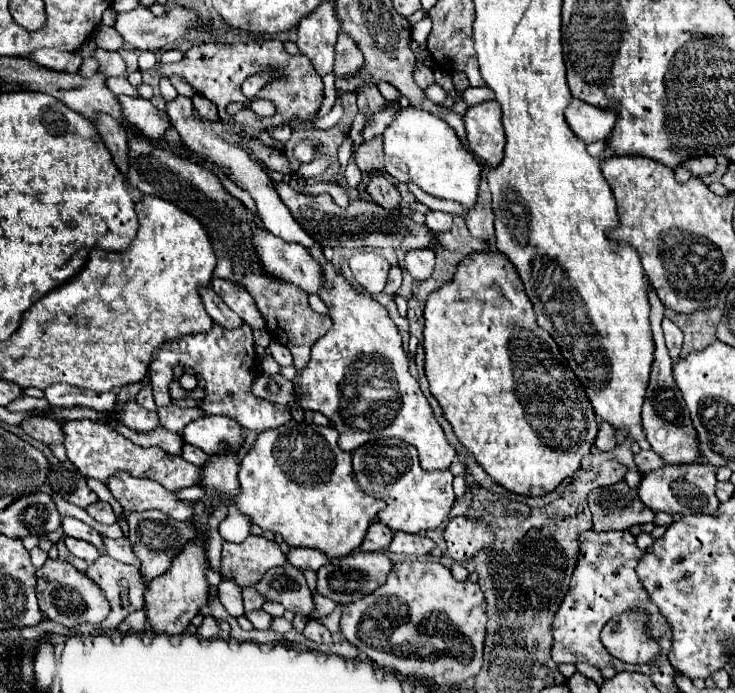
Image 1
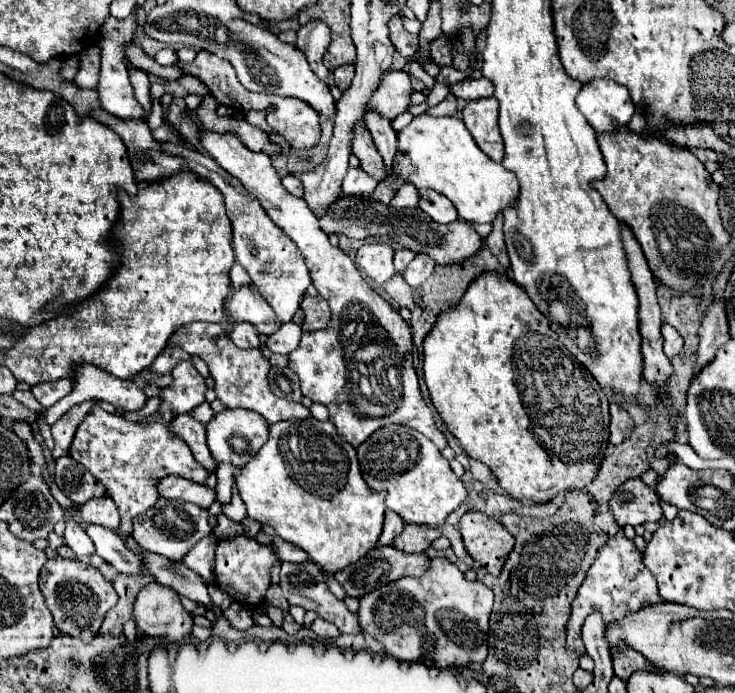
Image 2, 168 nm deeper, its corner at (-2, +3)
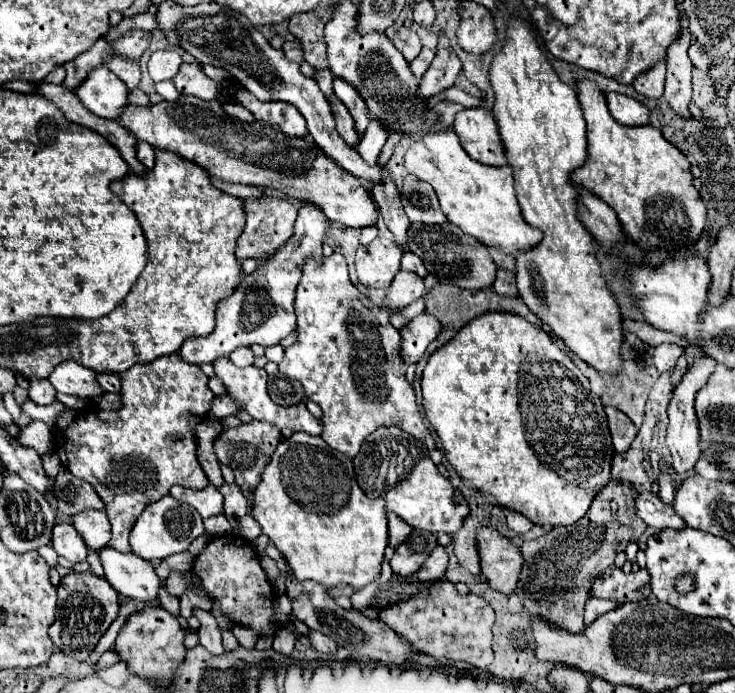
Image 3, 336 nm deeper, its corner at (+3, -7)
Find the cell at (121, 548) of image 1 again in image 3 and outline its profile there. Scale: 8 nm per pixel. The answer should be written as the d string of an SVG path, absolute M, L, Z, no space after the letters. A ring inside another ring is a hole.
M195 609L193 615L201 621L201 629L199 629L201 645L203 645L209 653L213 653L213 655L225 653L225 651L223 651L223 645L221 645L221 631L219 631L219 627L217 627L215 617L213 617L209 611L203 611L203 609Z

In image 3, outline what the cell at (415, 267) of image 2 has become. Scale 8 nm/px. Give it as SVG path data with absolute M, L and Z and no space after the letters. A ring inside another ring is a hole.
M399 271L395 275L391 287L387 289L383 309L387 309L387 311L403 309L403 307L411 305L413 301L417 301L423 295L423 291L425 291L425 285L419 275L413 275L409 271Z

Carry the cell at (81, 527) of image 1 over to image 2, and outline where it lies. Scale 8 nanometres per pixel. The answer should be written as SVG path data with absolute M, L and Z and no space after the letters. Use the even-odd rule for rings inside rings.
M86 525L84 531L86 531L86 535L90 535L94 545L98 547L98 555L104 561L108 561L116 571L128 573L128 575L142 573L140 557L134 555L130 549L126 549L126 545L118 537L118 533L110 531L106 527L100 527L100 525Z

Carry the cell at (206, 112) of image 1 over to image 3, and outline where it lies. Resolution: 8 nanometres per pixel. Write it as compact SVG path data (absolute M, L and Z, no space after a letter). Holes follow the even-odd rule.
M172 80L155 83L154 87L166 101L177 101L180 97L180 93L176 90Z

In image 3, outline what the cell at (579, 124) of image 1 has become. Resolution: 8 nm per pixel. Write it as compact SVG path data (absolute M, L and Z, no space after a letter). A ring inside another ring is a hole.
M607 93L607 105L609 105L611 115L623 125L647 125L649 123L649 109L641 101L629 95Z

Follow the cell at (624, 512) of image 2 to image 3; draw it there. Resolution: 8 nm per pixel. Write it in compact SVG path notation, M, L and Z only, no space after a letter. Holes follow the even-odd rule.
M641 493L635 499L637 515L647 523L651 529L685 529L687 523L673 511L673 505L663 503L653 493Z

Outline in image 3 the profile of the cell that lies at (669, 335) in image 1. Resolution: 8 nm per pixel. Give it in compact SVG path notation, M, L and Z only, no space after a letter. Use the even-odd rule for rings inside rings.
M663 343L663 345L657 345L655 351L653 351L653 363L657 367L659 373L665 373L665 371L671 371L677 363L677 359L685 353L685 347L681 345L675 345L675 343Z

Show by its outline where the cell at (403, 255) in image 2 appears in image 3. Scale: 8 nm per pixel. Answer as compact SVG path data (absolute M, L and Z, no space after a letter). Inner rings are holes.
M403 253L403 259L401 259L401 269L417 273L421 279L425 279L425 277L427 277L427 271L425 271L423 261L421 261L417 255L413 255L413 253Z

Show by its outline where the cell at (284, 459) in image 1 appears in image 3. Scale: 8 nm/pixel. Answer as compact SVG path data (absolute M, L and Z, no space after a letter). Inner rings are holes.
M295 435L291 439L283 439L277 445L271 463L265 467L261 483L253 495L253 517L271 543L281 551L295 579L317 581L327 589L351 585L359 591L381 575L381 563L389 545L385 501L369 499L357 485L353 461L339 451L333 451L321 437Z

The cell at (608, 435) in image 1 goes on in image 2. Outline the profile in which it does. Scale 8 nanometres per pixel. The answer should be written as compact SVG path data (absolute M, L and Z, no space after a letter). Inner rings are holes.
M616 403L610 405L610 443L620 445L626 437L630 437L634 423L630 415Z

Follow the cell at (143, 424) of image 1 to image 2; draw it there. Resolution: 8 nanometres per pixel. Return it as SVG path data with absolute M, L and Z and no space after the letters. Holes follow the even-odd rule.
M94 365L78 367L78 375L74 377L74 381L76 381L74 391L66 399L44 409L42 413L44 423L54 425L70 407L88 399L108 401L116 409L124 409L124 411L140 411L148 401L148 397L136 383L110 377L102 369L96 369Z

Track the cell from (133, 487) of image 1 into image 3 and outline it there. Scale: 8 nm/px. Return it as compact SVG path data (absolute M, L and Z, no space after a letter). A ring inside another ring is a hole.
M175 485L171 489L171 495L193 505L203 519L207 517L213 517L213 515L219 515L223 513L223 495L219 493L217 487L213 485L207 485L205 489L201 491L195 491L195 489L187 489L187 487L181 487L181 485Z

